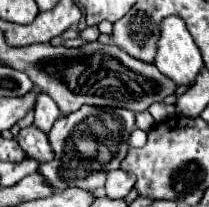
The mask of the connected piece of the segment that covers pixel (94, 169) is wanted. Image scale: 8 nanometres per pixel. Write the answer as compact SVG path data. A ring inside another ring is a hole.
M84 105L68 117L60 117L48 133L54 157L38 167L38 173L44 177L44 183L54 191L68 187L80 187L84 191L104 189L108 171L118 169L120 161L128 151L128 137L136 129L134 113L128 109L112 107L88 107Z

